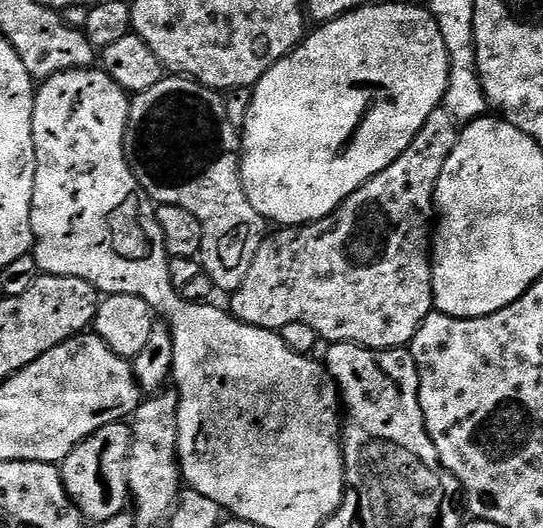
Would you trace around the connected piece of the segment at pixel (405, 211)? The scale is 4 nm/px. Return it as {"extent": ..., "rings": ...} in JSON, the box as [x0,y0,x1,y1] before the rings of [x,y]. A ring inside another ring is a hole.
{"extent":[231,110,458,350],"rings":[[[448,110],[430,112],[418,136],[410,140],[410,148],[394,164],[358,187],[330,216],[307,226],[280,228],[273,238],[265,237],[258,252],[254,252],[246,280],[231,291],[232,317],[277,332],[286,324],[310,324],[317,339],[325,338],[325,343],[353,342],[367,350],[399,350],[411,344],[416,329],[434,310],[430,227],[434,222],[438,176],[442,176],[450,152],[454,152],[457,137],[458,123]]]}

